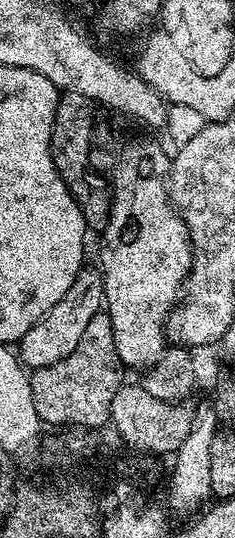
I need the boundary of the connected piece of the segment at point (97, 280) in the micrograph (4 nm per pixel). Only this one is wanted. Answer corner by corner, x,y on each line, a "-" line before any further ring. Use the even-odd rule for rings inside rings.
83,269
77,275
77,279
67,289
65,298
60,299
35,325
31,325
19,340
19,359
26,368
36,369
55,365
55,361
63,361
71,349
79,343
79,337
83,335
83,329
87,329
87,321
95,317
95,313
103,307
103,278
100,270

